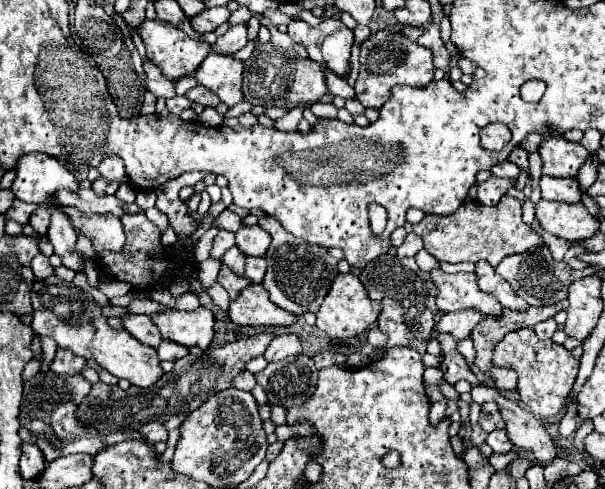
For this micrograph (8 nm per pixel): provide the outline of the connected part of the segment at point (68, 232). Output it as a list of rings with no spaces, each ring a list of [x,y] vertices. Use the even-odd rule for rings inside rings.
[[[55,208],[53,214],[51,214],[47,238],[55,246],[55,254],[61,256],[63,266],[67,266],[71,270],[83,270],[81,254],[77,254],[75,248],[73,248],[77,236],[73,234],[73,226],[71,226],[67,214],[61,208]]]

